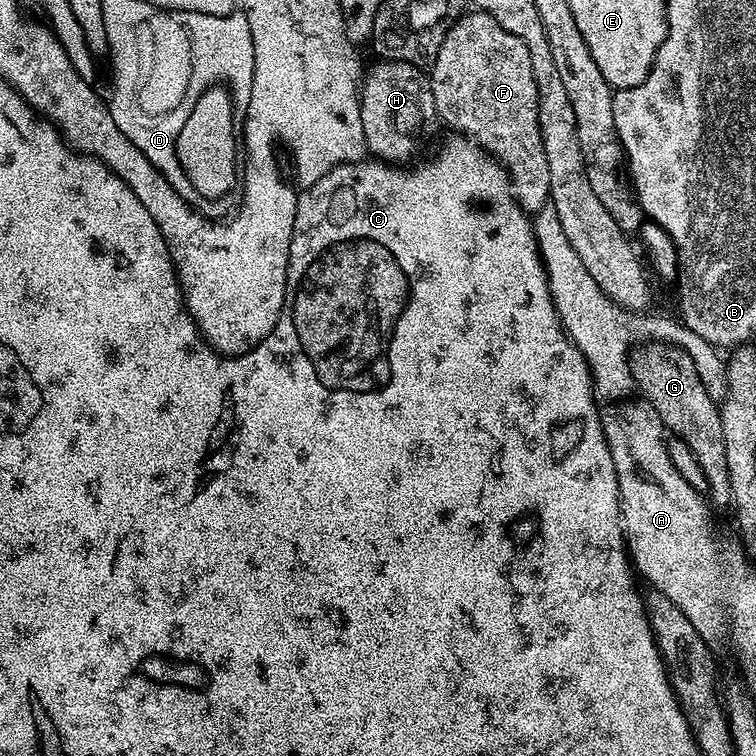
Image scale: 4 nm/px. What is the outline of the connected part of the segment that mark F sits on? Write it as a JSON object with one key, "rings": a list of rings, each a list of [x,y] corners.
{"rings":[[[479,10],[465,11],[464,15],[452,25],[452,29],[443,33],[444,41],[438,50],[438,54],[432,58],[430,65],[430,79],[432,81],[432,93],[434,94],[434,106],[436,107],[437,117],[445,120],[450,127],[464,138],[471,138],[479,143],[480,147],[488,153],[489,156],[496,159],[508,174],[508,179],[512,181],[512,193],[516,195],[516,200],[521,208],[529,214],[535,214],[540,211],[543,204],[549,203],[550,197],[550,170],[546,166],[546,150],[542,150],[542,134],[540,133],[540,123],[538,122],[538,86],[534,82],[534,66],[532,65],[532,55],[522,42],[514,34],[510,34],[500,23],[490,14]]]}

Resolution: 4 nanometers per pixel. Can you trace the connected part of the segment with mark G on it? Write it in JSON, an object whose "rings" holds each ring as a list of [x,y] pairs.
{"rings":[[[655,343],[648,344],[645,348],[637,347],[631,353],[632,383],[638,392],[640,388],[639,395],[652,405],[665,429],[671,435],[673,432],[696,459],[696,464],[708,483],[706,492],[711,503],[727,505],[732,498],[730,470],[726,470],[726,442],[722,435],[722,418],[717,401],[712,401],[715,400],[713,393],[700,381],[694,362],[683,350],[671,344]]]}

